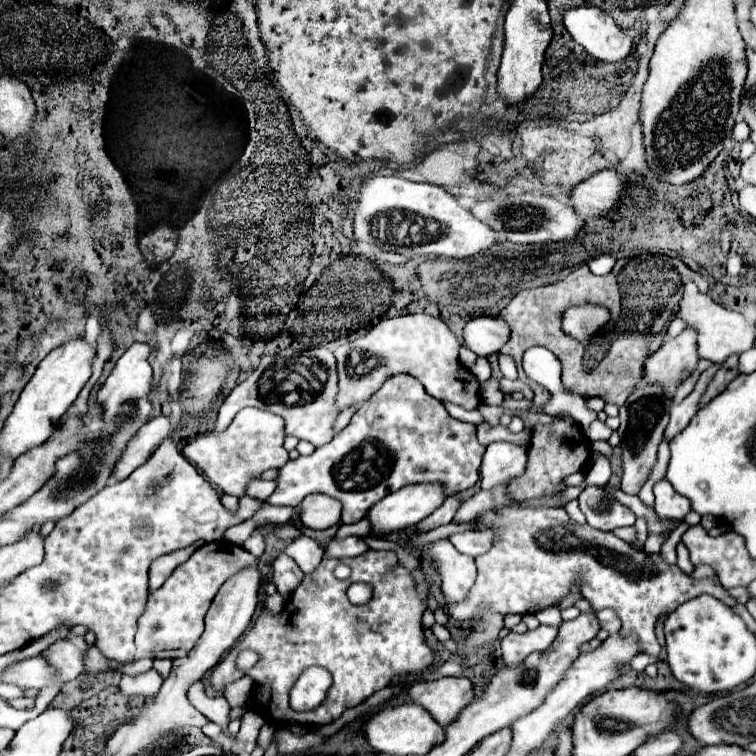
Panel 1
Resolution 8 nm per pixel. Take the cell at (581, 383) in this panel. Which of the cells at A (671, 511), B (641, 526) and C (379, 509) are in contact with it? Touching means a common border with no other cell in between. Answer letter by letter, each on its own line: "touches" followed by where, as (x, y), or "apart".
A: apart
B: apart
C: apart

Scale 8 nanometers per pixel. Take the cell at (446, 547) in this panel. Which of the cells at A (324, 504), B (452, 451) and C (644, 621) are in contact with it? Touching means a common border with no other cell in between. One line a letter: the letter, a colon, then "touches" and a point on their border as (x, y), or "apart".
A: apart
B: apart
C: touches (470, 588)

